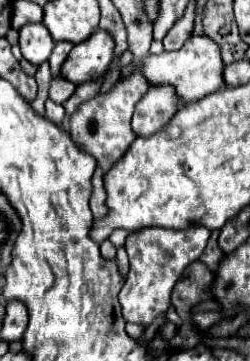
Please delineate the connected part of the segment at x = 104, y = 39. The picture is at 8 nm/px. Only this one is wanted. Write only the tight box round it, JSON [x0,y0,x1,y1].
[63,29,113,85]

